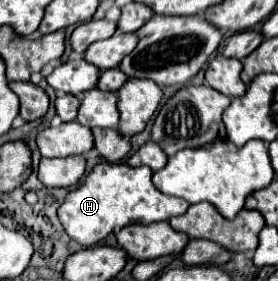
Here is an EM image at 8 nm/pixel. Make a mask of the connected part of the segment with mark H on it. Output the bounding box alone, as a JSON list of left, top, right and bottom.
[57,161,189,247]

